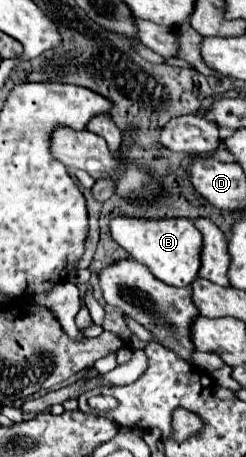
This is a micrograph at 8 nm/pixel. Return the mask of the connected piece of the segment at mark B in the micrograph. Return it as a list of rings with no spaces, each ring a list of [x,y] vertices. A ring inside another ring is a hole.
[[[119,215],[109,223],[113,239],[139,263],[143,263],[159,281],[173,287],[187,287],[199,271],[199,249],[201,233],[195,229],[191,219],[169,217],[169,219],[139,219]]]

